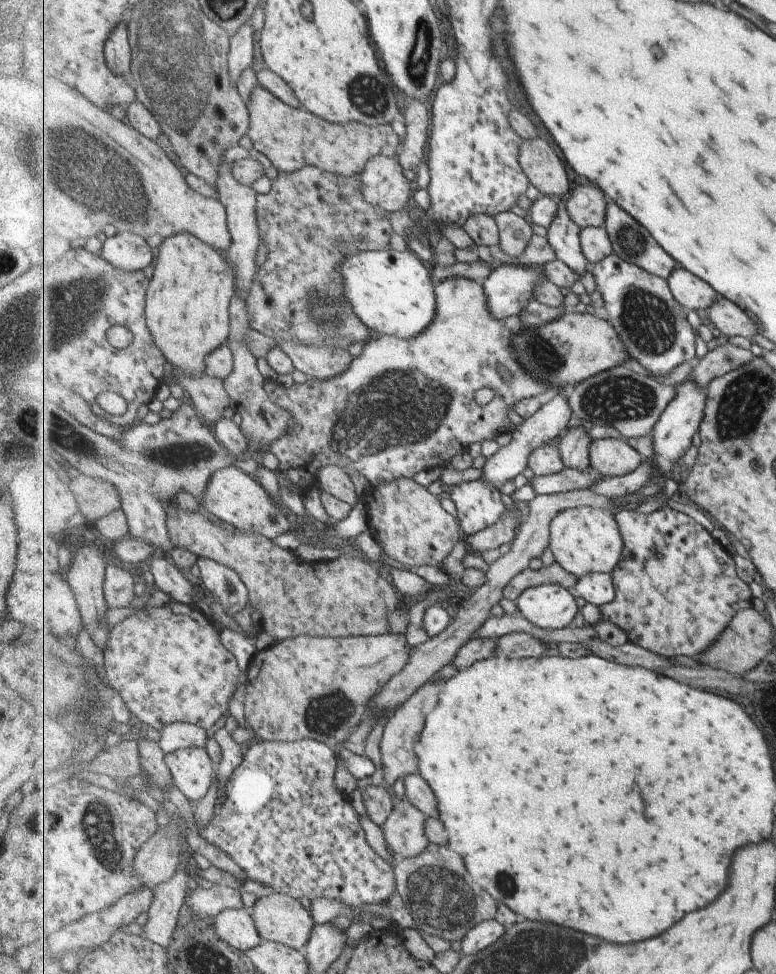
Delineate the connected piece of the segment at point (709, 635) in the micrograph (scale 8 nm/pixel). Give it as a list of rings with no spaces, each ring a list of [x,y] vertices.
[[[667,505],[651,514],[641,514],[641,512],[637,512],[637,510],[634,510],[631,506],[623,507],[616,512],[615,519],[617,525],[620,527],[622,538],[624,539],[624,554],[622,555],[619,565],[612,573],[614,586],[616,587],[615,601],[611,602],[609,605],[604,605],[600,610],[604,617],[602,620],[617,624],[617,627],[620,627],[623,632],[629,636],[631,643],[667,658],[681,655],[697,658],[697,656],[706,652],[720,638],[720,635],[726,630],[726,627],[733,621],[733,618],[736,617],[737,612],[752,608],[753,596],[751,596],[751,588],[749,588],[747,582],[743,582],[743,580],[739,578],[733,556],[731,556],[731,554],[727,552],[727,548],[721,546],[721,542],[715,540],[713,534],[711,534],[707,528],[703,528],[695,518],[691,518],[691,516],[687,516],[687,514],[683,514],[683,512],[677,512],[677,510],[673,510],[673,508],[669,508]]]

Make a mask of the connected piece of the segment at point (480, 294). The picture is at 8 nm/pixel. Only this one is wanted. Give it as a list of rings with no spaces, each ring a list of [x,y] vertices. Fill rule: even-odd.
[[[456,277],[441,281],[436,287],[436,316],[433,323],[417,337],[409,339],[399,339],[392,335],[381,335],[378,338],[368,339],[365,342],[363,350],[360,355],[355,357],[350,363],[349,369],[332,377],[321,381],[320,379],[308,377],[302,384],[294,384],[285,389],[285,386],[281,385],[276,379],[265,378],[263,389],[267,392],[267,396],[271,398],[273,404],[277,404],[279,408],[287,410],[291,416],[293,416],[293,426],[291,430],[287,432],[284,438],[280,438],[276,443],[273,443],[265,452],[271,452],[278,457],[279,465],[275,474],[280,481],[281,486],[286,488],[287,491],[293,493],[303,494],[309,488],[316,485],[318,480],[318,474],[327,464],[337,464],[337,466],[344,468],[357,468],[363,477],[369,481],[372,485],[385,485],[400,480],[401,478],[411,478],[415,476],[417,472],[421,470],[429,471],[436,467],[442,468],[451,463],[451,460],[456,457],[457,454],[465,453],[469,446],[473,443],[479,443],[481,440],[495,440],[503,432],[513,431],[516,427],[513,422],[509,420],[507,412],[509,408],[514,410],[514,406],[517,402],[524,401],[527,398],[537,396],[547,390],[546,383],[537,381],[534,377],[531,377],[517,361],[516,353],[512,346],[512,338],[518,335],[523,329],[526,329],[523,321],[518,317],[510,317],[507,319],[495,319],[488,312],[488,301],[481,285],[477,281],[465,279],[464,277]],[[499,368],[506,368],[511,374],[509,380],[503,378],[501,370]],[[490,387],[496,390],[496,396],[488,404],[481,406],[477,400],[475,400],[475,394],[477,390],[481,388]]]

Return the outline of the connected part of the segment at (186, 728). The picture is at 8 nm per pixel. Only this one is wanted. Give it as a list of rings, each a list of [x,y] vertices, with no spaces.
[[[174,723],[160,732],[158,744],[166,754],[188,747],[205,748],[212,733],[205,731],[200,725]]]

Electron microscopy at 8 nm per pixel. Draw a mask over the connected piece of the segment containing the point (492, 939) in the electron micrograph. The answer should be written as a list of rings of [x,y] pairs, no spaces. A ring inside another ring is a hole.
[[[496,919],[478,923],[462,940],[461,952],[464,955],[475,955],[485,951],[496,944],[506,934],[508,928]]]

